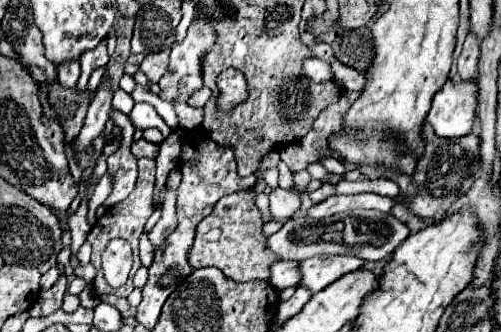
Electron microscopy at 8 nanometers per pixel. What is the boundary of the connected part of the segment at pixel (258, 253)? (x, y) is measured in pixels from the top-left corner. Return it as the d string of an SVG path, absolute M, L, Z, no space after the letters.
M248 191L232 193L222 197L214 211L198 223L194 245L190 247L188 261L194 269L200 267L218 267L226 273L226 277L234 281L252 281L252 279L268 279L270 265L278 261L278 257L266 247L266 235L262 233L262 213L254 205L254 199Z

